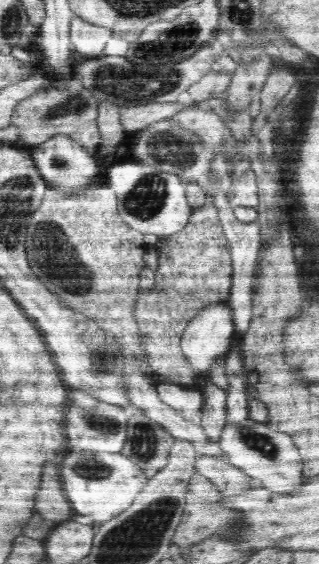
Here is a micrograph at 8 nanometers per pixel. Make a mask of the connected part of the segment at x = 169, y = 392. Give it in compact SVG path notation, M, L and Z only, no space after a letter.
M159 382L157 384L157 392L159 392L159 398L163 403L167 404L171 409L179 410L185 418L193 416L203 406L201 392L196 388L185 390L180 385Z

